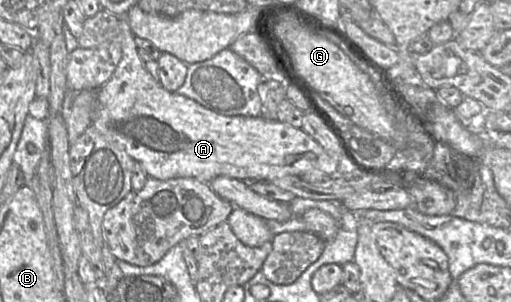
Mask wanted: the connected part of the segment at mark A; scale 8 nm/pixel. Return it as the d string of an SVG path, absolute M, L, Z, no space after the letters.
M121 17L121 33L122 33L122 57L112 74L111 78L98 89L98 115L95 120L86 129L93 128L98 134L101 134L105 139L115 144L119 149L125 151L133 158L145 171L148 178L158 180L168 180L173 178L193 178L200 182L211 182L219 176L239 179L242 181L271 181L276 178L281 178L287 175L300 176L306 172L321 172L324 175L332 175L338 170L339 158L338 155L329 154L314 138L304 132L301 128L296 128L288 123L282 123L277 120L267 120L260 116L245 117L245 116L224 116L209 110L196 101L185 96L178 95L174 92L165 90L160 83L149 73L138 55L138 50L135 44L135 36L132 33L129 24L125 17Z

